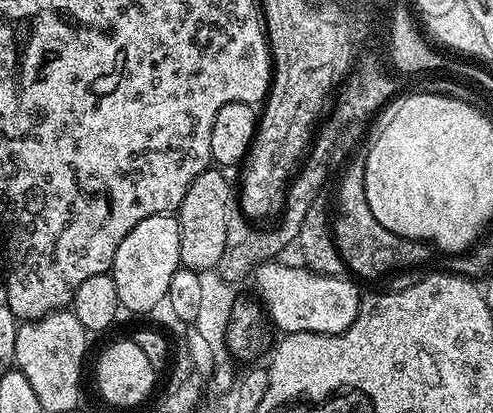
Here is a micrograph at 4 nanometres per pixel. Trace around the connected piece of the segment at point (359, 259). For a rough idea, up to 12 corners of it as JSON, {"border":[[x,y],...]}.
{"border":[[365,155],[337,177],[334,241],[355,277],[420,267],[431,245],[380,226]]}

